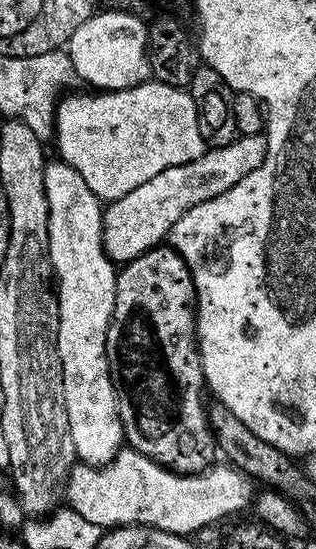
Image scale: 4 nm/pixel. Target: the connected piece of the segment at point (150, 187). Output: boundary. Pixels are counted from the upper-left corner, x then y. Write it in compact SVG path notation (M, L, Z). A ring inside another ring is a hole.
M265 134L239 135L228 145L209 148L198 159L164 169L156 173L152 181L144 181L144 185L132 189L132 193L119 199L109 200L102 212L102 244L106 250L106 256L110 258L111 263L121 265L140 257L145 251L151 251L169 236L172 225L176 225L176 221L180 221L180 217L184 217L188 209L204 201L212 201L212 197L220 197L220 193L228 193L232 185L244 181L244 177L248 177L248 173L252 173L252 169L256 169L264 160L266 160Z

